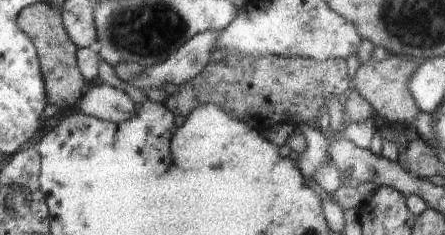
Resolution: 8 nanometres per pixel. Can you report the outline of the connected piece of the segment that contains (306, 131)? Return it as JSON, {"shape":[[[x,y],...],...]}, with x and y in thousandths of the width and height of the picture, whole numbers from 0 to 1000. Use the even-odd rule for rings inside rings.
{"shape":[[[683,519],[667,536],[658,532],[658,540],[661,549],[670,540],[688,596],[685,655],[676,668],[665,668],[667,711],[685,766],[701,762],[701,736],[724,698],[735,698],[733,677],[735,668],[742,672],[737,651],[742,591],[735,591],[739,570],[730,570],[694,519]]]}

